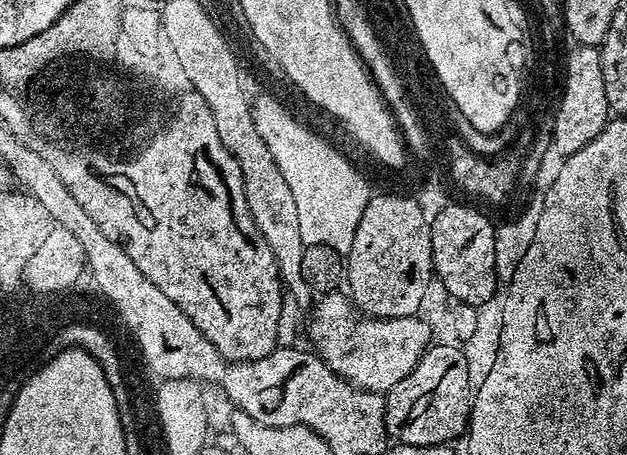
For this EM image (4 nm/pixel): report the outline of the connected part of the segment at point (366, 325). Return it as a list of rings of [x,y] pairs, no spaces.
[[[333,292],[325,294],[313,305],[310,311],[312,319],[308,322],[308,338],[312,341],[311,349],[316,357],[320,358],[337,375],[337,377],[349,382],[358,390],[370,390],[373,392],[387,392],[398,384],[398,380],[406,380],[410,372],[422,360],[425,350],[430,345],[429,330],[415,316],[410,318],[369,318],[367,316],[355,316],[348,318],[350,302],[343,293]]]

